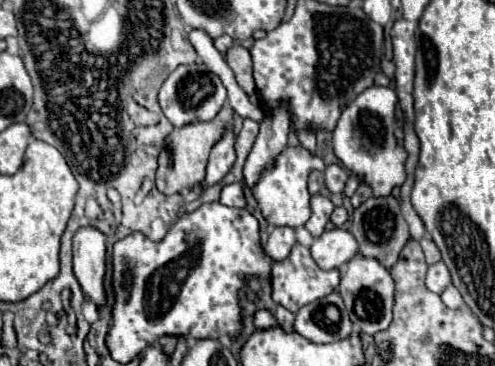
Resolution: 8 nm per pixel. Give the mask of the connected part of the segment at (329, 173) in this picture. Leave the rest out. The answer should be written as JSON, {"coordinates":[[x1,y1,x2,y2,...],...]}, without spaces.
{"coordinates":[[327,165,327,169,325,169,325,185,331,193,341,193,347,177,349,177,349,173,341,165]]}

